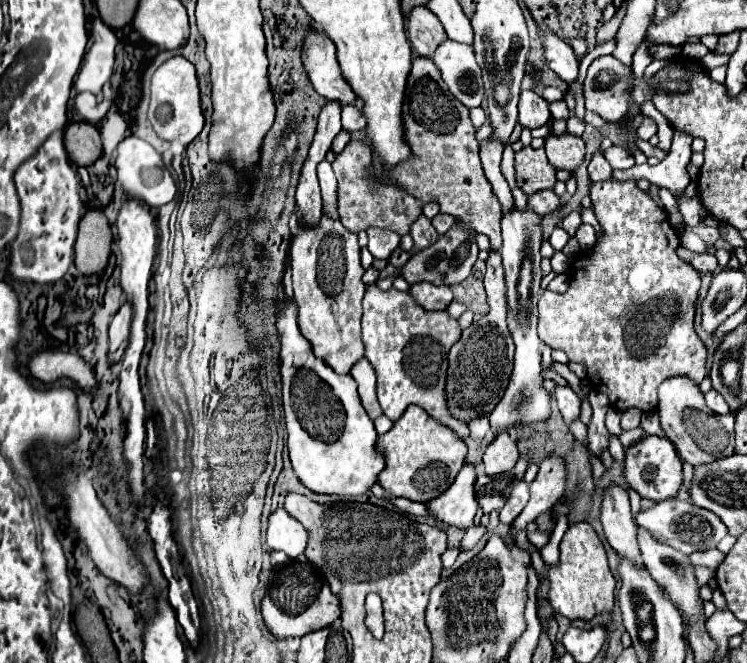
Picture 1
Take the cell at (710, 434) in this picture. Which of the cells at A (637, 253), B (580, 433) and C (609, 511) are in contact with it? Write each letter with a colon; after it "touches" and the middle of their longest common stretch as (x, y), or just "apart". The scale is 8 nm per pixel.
A: touches (673, 377)
B: apart
C: apart

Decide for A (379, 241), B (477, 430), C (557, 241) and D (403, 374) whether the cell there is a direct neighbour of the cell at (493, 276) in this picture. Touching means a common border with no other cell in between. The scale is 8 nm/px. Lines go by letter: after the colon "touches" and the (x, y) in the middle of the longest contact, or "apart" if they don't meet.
A: apart
B: touches (478, 417)
C: apart
D: touches (446, 380)

